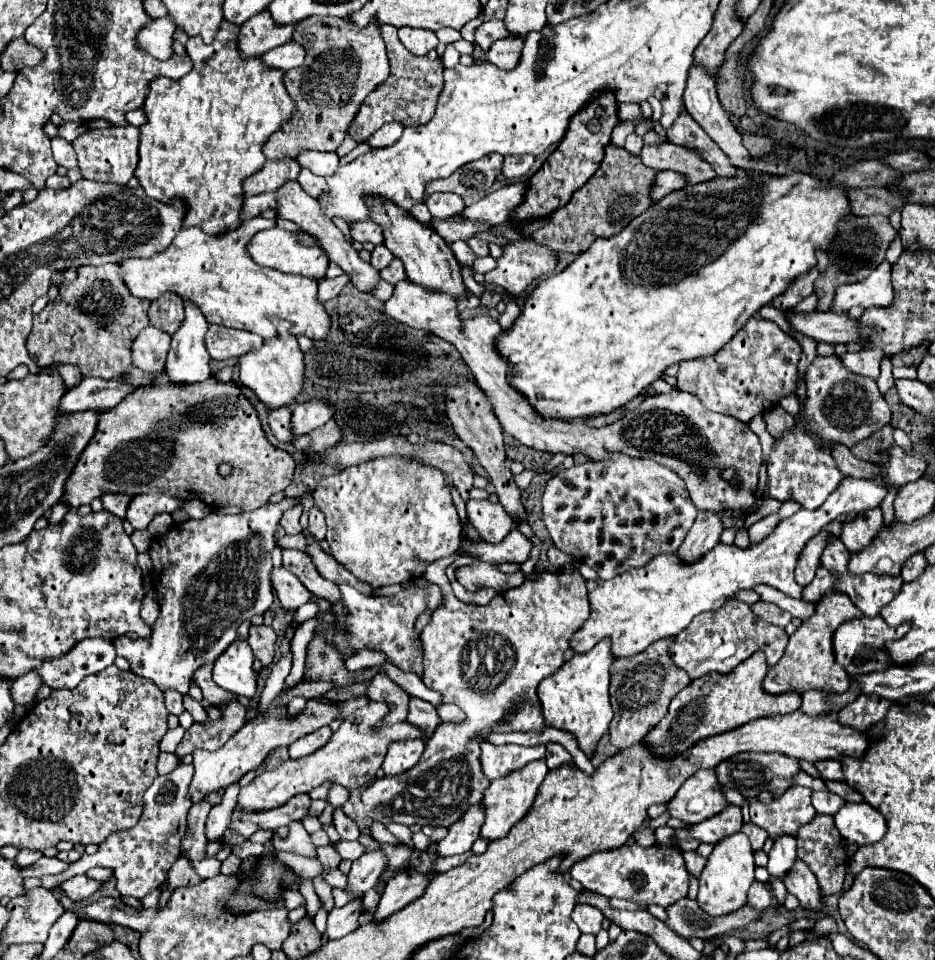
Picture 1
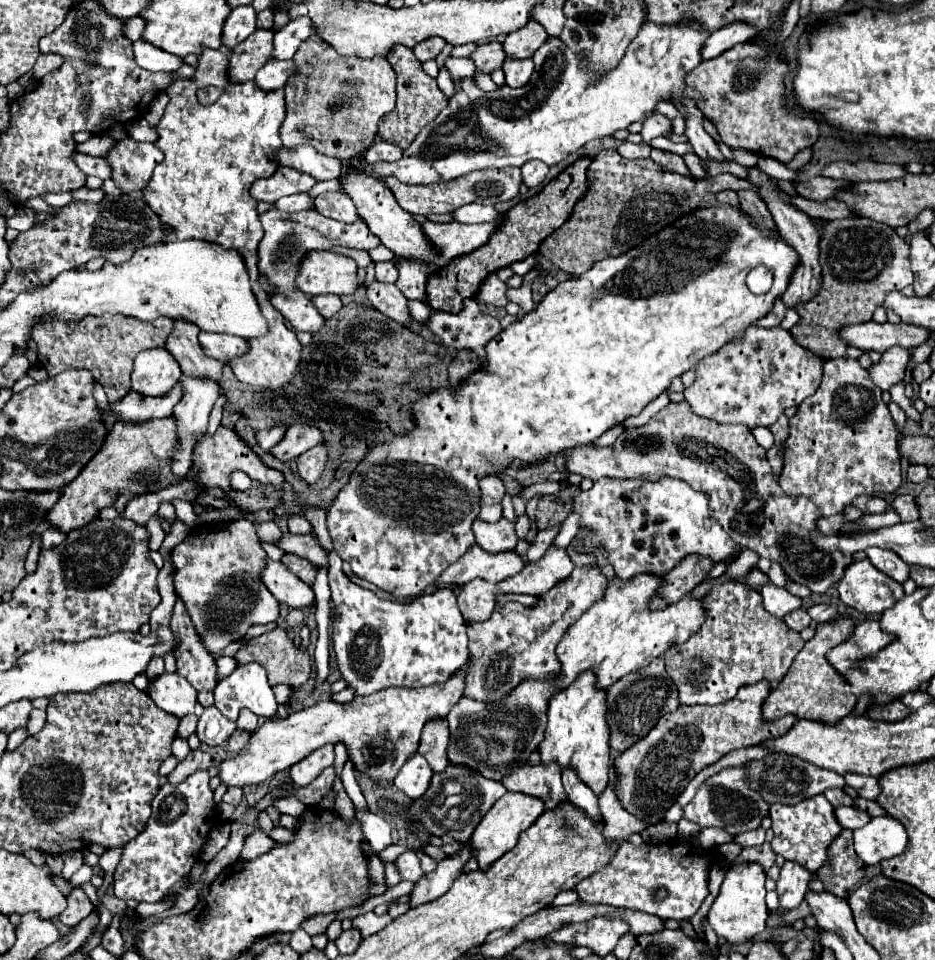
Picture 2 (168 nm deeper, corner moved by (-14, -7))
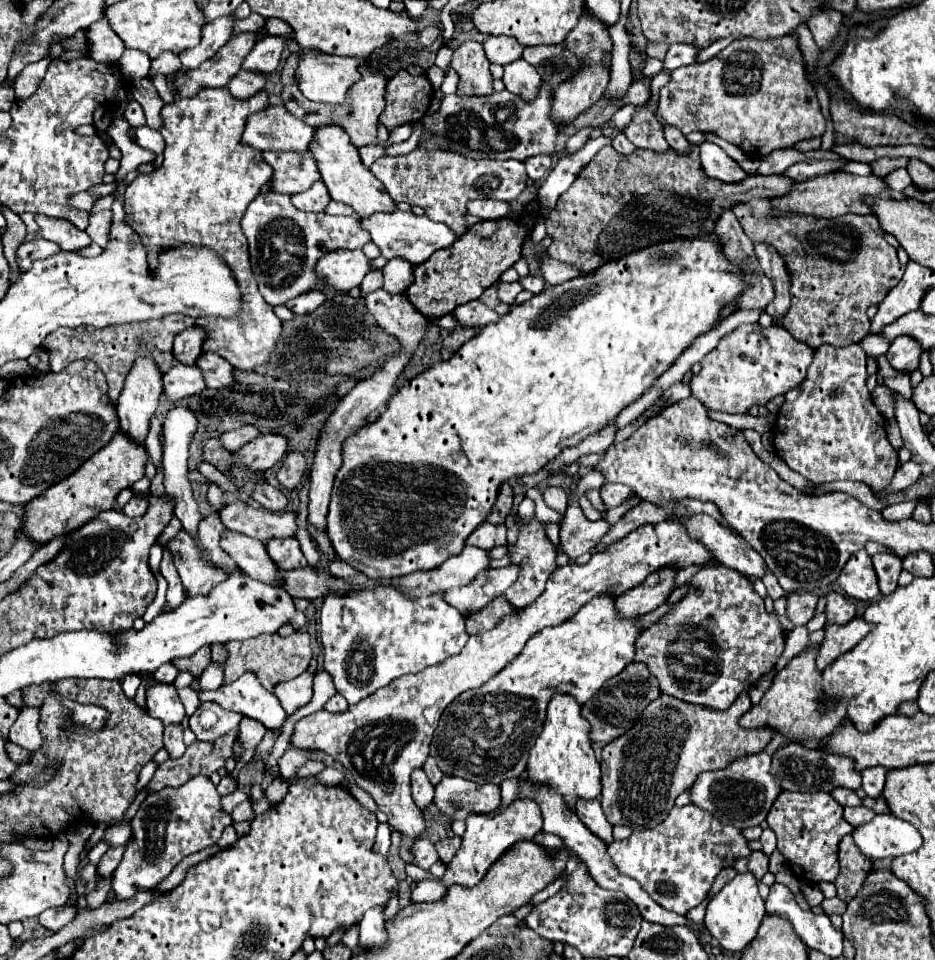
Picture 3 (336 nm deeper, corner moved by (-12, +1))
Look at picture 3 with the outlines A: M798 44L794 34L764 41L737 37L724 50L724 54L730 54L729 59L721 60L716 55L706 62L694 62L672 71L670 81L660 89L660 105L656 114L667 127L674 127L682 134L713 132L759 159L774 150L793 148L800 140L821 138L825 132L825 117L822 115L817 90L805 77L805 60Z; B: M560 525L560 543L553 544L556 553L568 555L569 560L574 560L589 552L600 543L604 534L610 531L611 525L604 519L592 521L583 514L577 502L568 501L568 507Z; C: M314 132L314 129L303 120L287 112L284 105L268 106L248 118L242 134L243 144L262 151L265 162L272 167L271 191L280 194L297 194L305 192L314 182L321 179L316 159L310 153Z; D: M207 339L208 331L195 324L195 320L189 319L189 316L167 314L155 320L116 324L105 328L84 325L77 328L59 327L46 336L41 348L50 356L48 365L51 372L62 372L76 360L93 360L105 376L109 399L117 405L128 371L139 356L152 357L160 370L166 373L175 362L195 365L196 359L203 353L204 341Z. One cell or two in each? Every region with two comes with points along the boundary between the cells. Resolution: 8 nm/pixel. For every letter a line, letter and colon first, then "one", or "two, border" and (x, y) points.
A: one
B: one
C: two, border (262, 152), (275, 150), (309, 153)
D: two, border (194, 324), (186, 327), (173, 340), (172, 353), (176, 361)

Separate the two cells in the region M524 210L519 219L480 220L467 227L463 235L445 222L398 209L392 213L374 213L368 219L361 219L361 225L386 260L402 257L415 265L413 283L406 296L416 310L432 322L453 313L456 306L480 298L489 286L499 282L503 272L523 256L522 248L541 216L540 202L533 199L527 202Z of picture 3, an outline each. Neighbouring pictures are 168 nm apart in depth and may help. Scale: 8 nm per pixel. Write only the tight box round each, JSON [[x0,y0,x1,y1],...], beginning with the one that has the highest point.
[[406,199,541,322],[361,209,460,265]]

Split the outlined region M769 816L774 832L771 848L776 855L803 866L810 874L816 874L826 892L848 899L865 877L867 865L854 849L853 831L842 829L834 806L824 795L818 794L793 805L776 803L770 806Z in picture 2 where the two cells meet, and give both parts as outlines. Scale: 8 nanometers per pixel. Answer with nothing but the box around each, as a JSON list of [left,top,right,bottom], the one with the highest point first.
[[769,794,843,875],[817,829,867,899]]

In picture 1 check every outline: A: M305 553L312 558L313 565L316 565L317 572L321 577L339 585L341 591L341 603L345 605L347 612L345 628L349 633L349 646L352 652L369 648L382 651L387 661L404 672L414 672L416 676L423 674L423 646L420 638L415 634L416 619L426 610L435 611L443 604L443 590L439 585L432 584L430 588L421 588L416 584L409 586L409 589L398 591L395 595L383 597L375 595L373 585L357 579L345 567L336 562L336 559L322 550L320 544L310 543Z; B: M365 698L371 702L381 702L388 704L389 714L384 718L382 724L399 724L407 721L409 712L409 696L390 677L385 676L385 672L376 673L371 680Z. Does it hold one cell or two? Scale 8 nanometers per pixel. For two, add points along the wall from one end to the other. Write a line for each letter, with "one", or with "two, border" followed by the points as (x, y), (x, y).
A: two, border (339, 585), (348, 584), (362, 593), (373, 594)
B: one

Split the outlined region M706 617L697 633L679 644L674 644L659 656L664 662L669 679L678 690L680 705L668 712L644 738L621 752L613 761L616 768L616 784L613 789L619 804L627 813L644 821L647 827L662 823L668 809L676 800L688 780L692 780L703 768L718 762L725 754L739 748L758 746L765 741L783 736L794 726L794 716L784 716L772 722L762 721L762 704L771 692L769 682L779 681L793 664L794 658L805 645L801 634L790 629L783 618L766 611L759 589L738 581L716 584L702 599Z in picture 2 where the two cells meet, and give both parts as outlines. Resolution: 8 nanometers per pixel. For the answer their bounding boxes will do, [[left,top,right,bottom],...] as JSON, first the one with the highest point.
[[659,581,805,705],[612,680,797,827]]

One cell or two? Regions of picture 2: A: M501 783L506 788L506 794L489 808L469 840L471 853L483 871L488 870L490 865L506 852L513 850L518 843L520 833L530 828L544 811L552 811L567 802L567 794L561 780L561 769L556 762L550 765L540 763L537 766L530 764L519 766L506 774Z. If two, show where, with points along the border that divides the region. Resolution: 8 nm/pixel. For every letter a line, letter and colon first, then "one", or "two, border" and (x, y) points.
A: two, border (507, 792), (516, 791), (537, 797), (544, 805), (545, 810)

